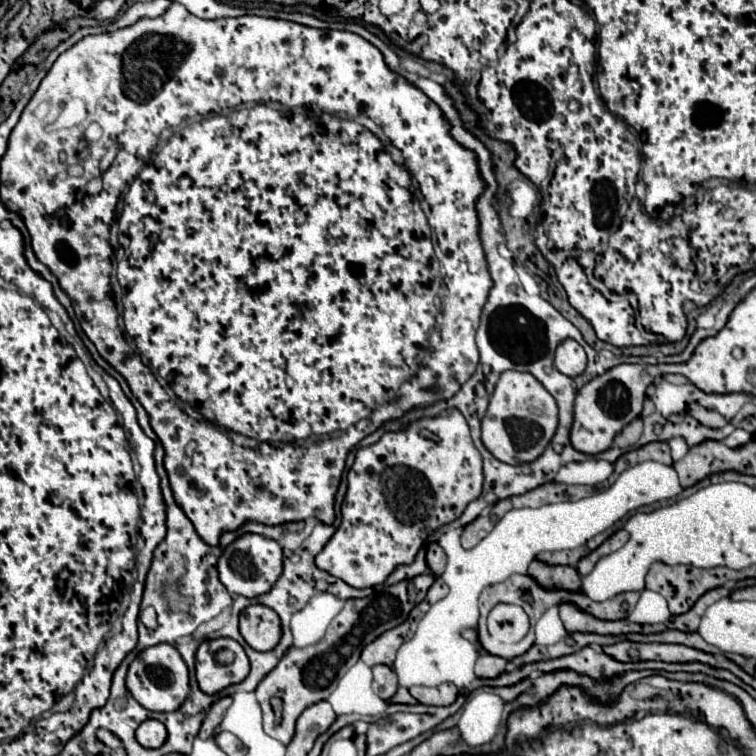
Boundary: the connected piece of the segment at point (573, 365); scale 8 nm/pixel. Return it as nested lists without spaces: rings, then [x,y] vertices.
[[[563,339],[557,345],[557,351],[555,351],[555,367],[561,373],[565,373],[569,377],[579,375],[581,371],[585,371],[585,363],[587,363],[585,351],[583,351],[583,347],[575,339]]]

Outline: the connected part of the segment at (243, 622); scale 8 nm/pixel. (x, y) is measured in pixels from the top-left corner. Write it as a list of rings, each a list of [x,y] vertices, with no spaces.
[[[255,603],[241,611],[239,631],[253,649],[271,651],[281,639],[281,621],[273,609]]]

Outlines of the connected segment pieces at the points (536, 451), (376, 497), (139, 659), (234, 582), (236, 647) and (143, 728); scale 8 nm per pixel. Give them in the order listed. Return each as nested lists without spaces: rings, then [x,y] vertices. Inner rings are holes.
[[[503,371],[497,385],[495,385],[493,395],[489,397],[487,413],[481,419],[483,445],[503,463],[509,463],[509,465],[529,463],[545,451],[555,429],[557,429],[557,403],[553,399],[553,395],[527,371]]]
[[[453,409],[447,415],[427,417],[409,423],[401,431],[385,433],[377,443],[361,447],[355,463],[347,473],[347,493],[341,507],[341,525],[315,557],[315,565],[351,587],[365,589],[383,583],[397,565],[411,563],[427,537],[439,527],[455,521],[465,507],[481,495],[483,469],[481,453],[471,441],[469,425],[461,411]]]
[[[159,643],[143,649],[127,669],[129,693],[149,711],[175,711],[189,695],[189,673],[183,657],[171,643]]]
[[[243,533],[223,549],[217,561],[219,579],[229,593],[243,595],[243,597],[257,597],[269,591],[269,587],[273,587],[273,583],[277,581],[277,575],[281,575],[281,559],[283,559],[281,547],[277,545],[275,539],[257,533]]]
[[[207,639],[197,647],[195,677],[201,691],[215,695],[227,685],[243,681],[245,675],[249,675],[249,659],[235,639]]]
[[[145,719],[137,731],[135,731],[135,737],[137,741],[143,745],[143,747],[151,747],[151,749],[157,749],[165,743],[167,739],[167,729],[161,721],[157,719]]]

